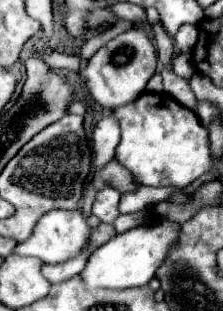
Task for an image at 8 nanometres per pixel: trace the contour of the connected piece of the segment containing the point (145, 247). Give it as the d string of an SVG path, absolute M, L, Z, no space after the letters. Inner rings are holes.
M159 220L149 226L137 226L123 234L117 234L113 240L103 244L89 258L85 270L81 272L83 282L89 288L133 288L145 286L157 272L159 264L167 258L173 244L179 242L179 224L171 220Z

